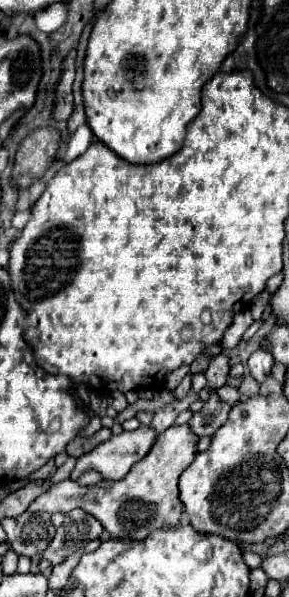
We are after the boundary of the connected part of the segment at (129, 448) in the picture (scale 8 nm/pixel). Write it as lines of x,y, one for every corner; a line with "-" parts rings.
140,425
136,431
130,431
130,433
112,435
106,443
98,445
92,453
86,453
84,457
78,459
74,471
70,473
70,477
76,481
86,469
96,469
104,475
104,479
122,479
132,469
134,463
138,463
140,459
144,459
148,455
154,441
156,441
156,431
150,425

